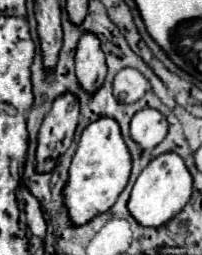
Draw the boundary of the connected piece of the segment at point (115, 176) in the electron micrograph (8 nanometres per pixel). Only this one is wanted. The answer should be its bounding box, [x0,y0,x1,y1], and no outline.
[63,118,131,226]

